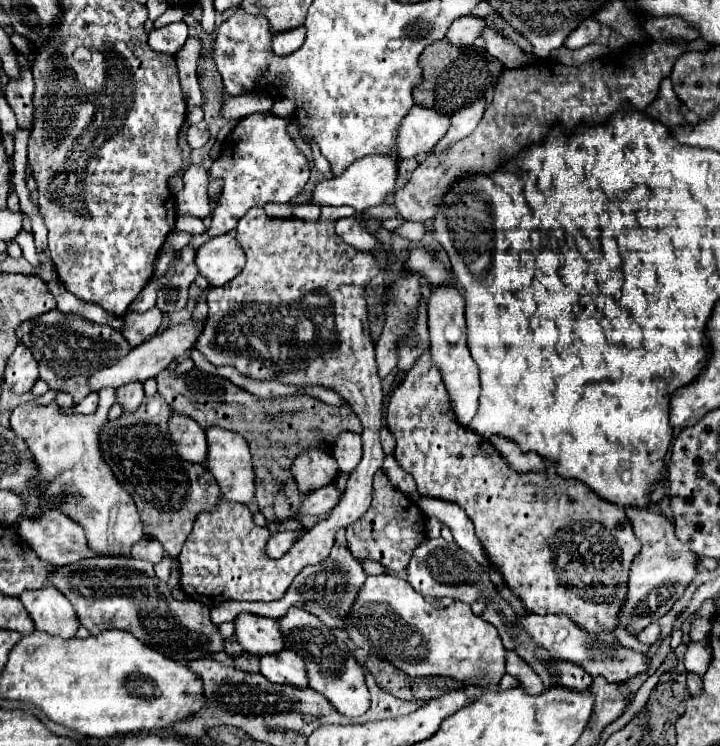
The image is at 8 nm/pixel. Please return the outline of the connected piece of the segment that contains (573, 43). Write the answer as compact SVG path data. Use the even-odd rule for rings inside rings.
M588 18L568 36L568 42L564 42L564 46L576 50L576 48L582 48L586 44L596 42L598 36L600 36L600 22L594 18Z

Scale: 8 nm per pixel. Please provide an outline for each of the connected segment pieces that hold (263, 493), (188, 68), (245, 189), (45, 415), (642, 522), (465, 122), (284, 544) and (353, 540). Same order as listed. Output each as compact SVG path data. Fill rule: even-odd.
M192 368L186 374L178 374L176 370L164 370L156 376L158 382L158 394L172 406L174 412L186 414L194 418L202 428L208 426L220 426L226 430L234 430L242 434L250 446L254 474L256 474L256 502L260 506L260 512L268 520L276 520L272 512L272 500L278 490L278 486L286 488L286 494L292 502L292 514L296 514L296 506L300 504L300 494L296 494L296 482L290 474L292 460L310 448L320 448L324 452L332 450L332 442L336 436L344 430L350 432L362 432L360 420L356 414L352 414L352 408L348 404L344 406L330 406L318 398L312 396L290 396L284 400L278 400L272 408L270 400L264 402L262 398L256 398L254 394L242 390L240 386L232 384L230 380L202 372L198 368ZM280 404L284 404L284 410L278 410Z
M188 38L186 44L176 52L180 84L182 84L182 92L184 92L188 106L200 106L202 104L202 92L200 92L198 78L196 78L196 66L198 66L200 50L202 50L200 40Z
M250 114L242 118L222 146L222 154L212 162L210 174L224 180L222 196L212 212L212 226L204 236L192 236L188 246L198 248L212 236L228 234L238 220L254 206L266 202L290 202L308 182L310 166L286 132L286 120L272 114Z
M112 388L100 390L98 410L88 416L74 412L64 414L56 402L50 402L48 406L24 402L16 406L10 416L10 428L16 436L28 442L28 450L36 462L36 478L32 484L44 490L40 504L60 510L78 522L86 532L88 546L92 546L98 556L130 556L132 546L144 536L140 514L132 496L124 490L124 486L120 486L120 482L116 482L116 476L108 470L108 464L100 454L100 430L104 430L108 422L114 392L116 390ZM56 496L62 500L48 502L48 498Z
M624 506L624 512L632 524L636 538L642 544L642 550L632 560L630 576L628 576L628 598L624 600L618 618L622 628L630 636L638 636L650 622L662 618L682 596L684 588L694 578L694 566L698 556L674 536L674 526L666 516L642 508L630 508L630 506L628 508Z
M482 98L482 100L476 100L474 104L470 104L464 112L458 110L458 112L452 116L452 124L450 124L448 134L436 144L436 148L434 148L432 152L434 152L434 154L442 154L444 148L448 148L448 146L452 146L454 142L458 142L458 140L466 138L468 134L472 134L472 130L476 130L476 126L478 126L482 114L484 114L484 98Z
M278 532L268 540L268 546L264 552L268 554L268 558L280 558L298 536L300 532Z
M378 470L374 476L372 506L362 518L346 528L346 546L356 558L370 558L380 562L386 570L400 572L404 566L408 566L412 550L424 538L424 522L426 518L420 508L412 504L406 494L400 494L400 490L390 484L386 474Z

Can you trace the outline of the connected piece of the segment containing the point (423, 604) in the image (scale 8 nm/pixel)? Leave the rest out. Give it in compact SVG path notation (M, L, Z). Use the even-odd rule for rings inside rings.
M386 572L380 576L368 574L364 586L360 588L360 594L356 594L356 602L344 618L344 632L352 640L354 648L362 648L368 654L374 654L382 660L388 660L398 670L402 670L408 676L450 676L454 680L460 680L464 684L494 688L500 678L504 676L504 646L498 636L498 630L484 622L484 618L476 616L470 608L470 604L464 604L460 600L454 600L452 604L438 608L424 600L406 580Z

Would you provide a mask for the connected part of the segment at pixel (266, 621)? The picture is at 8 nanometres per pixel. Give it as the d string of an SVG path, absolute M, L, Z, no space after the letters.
M240 614L234 620L234 638L246 652L258 656L274 654L284 648L284 638L276 620L256 614Z

